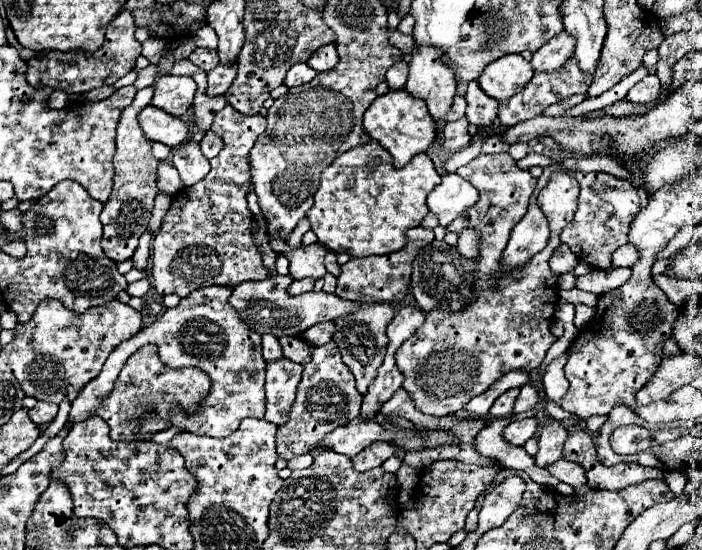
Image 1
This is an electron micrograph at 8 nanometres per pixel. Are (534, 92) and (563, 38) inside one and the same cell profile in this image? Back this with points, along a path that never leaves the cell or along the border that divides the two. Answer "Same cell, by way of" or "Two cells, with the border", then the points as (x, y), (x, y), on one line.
Two cells, with the border (534, 72), (550, 73), (556, 71), (565, 64), (565, 61), (570, 60), (570, 58), (574, 56)

